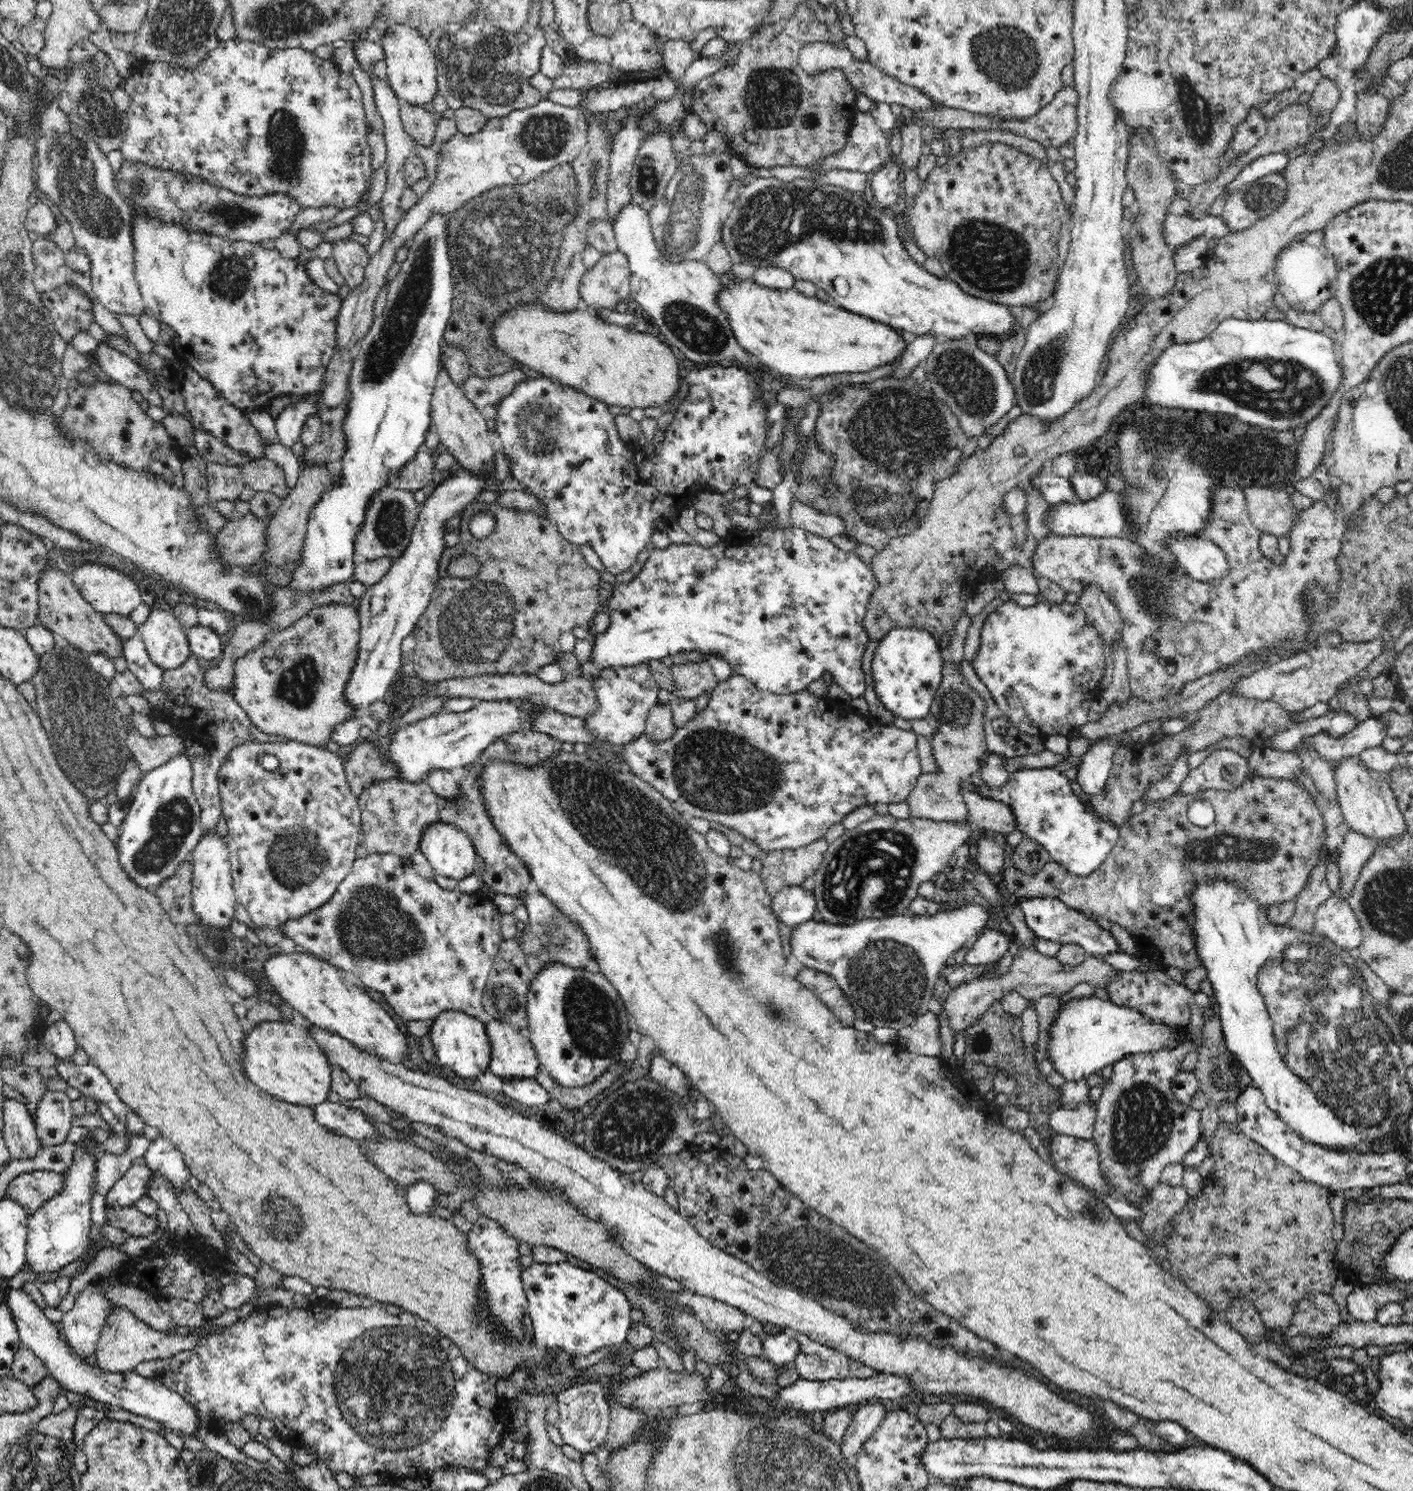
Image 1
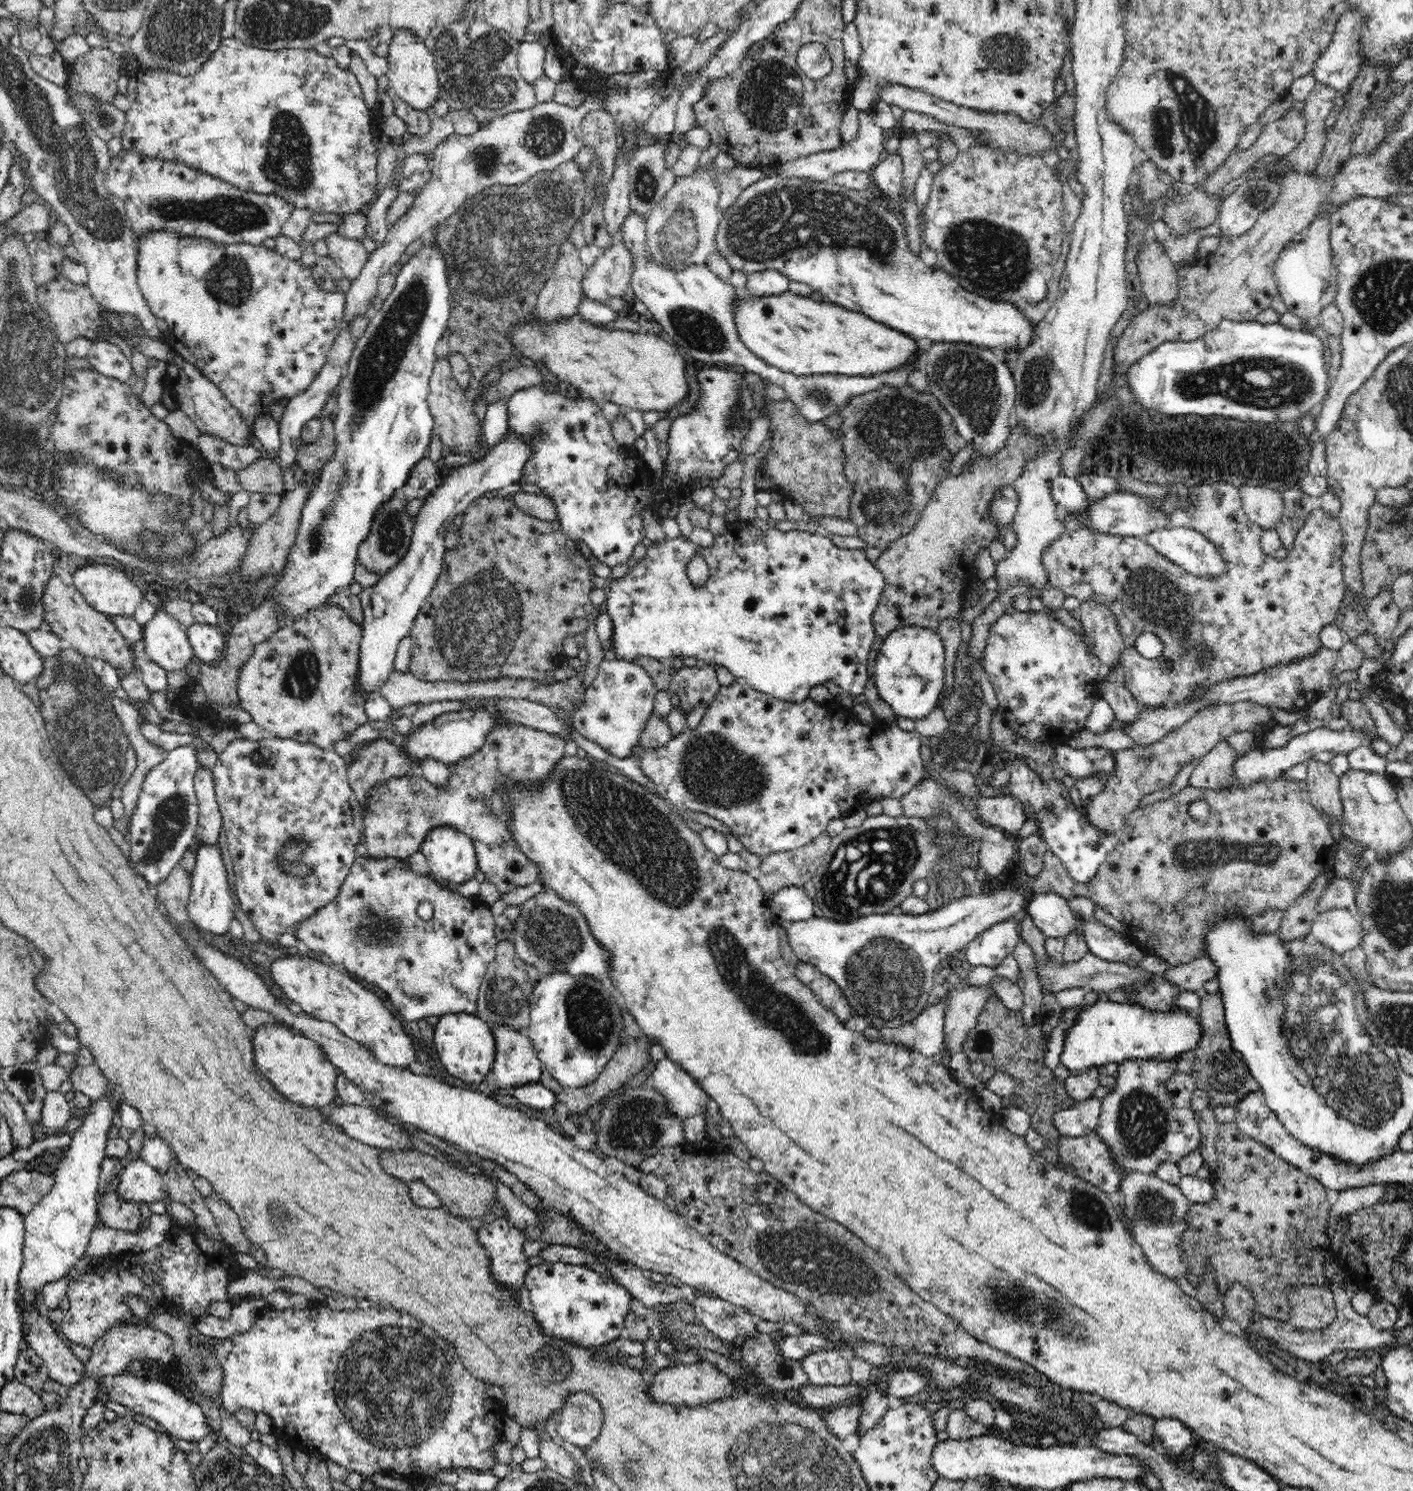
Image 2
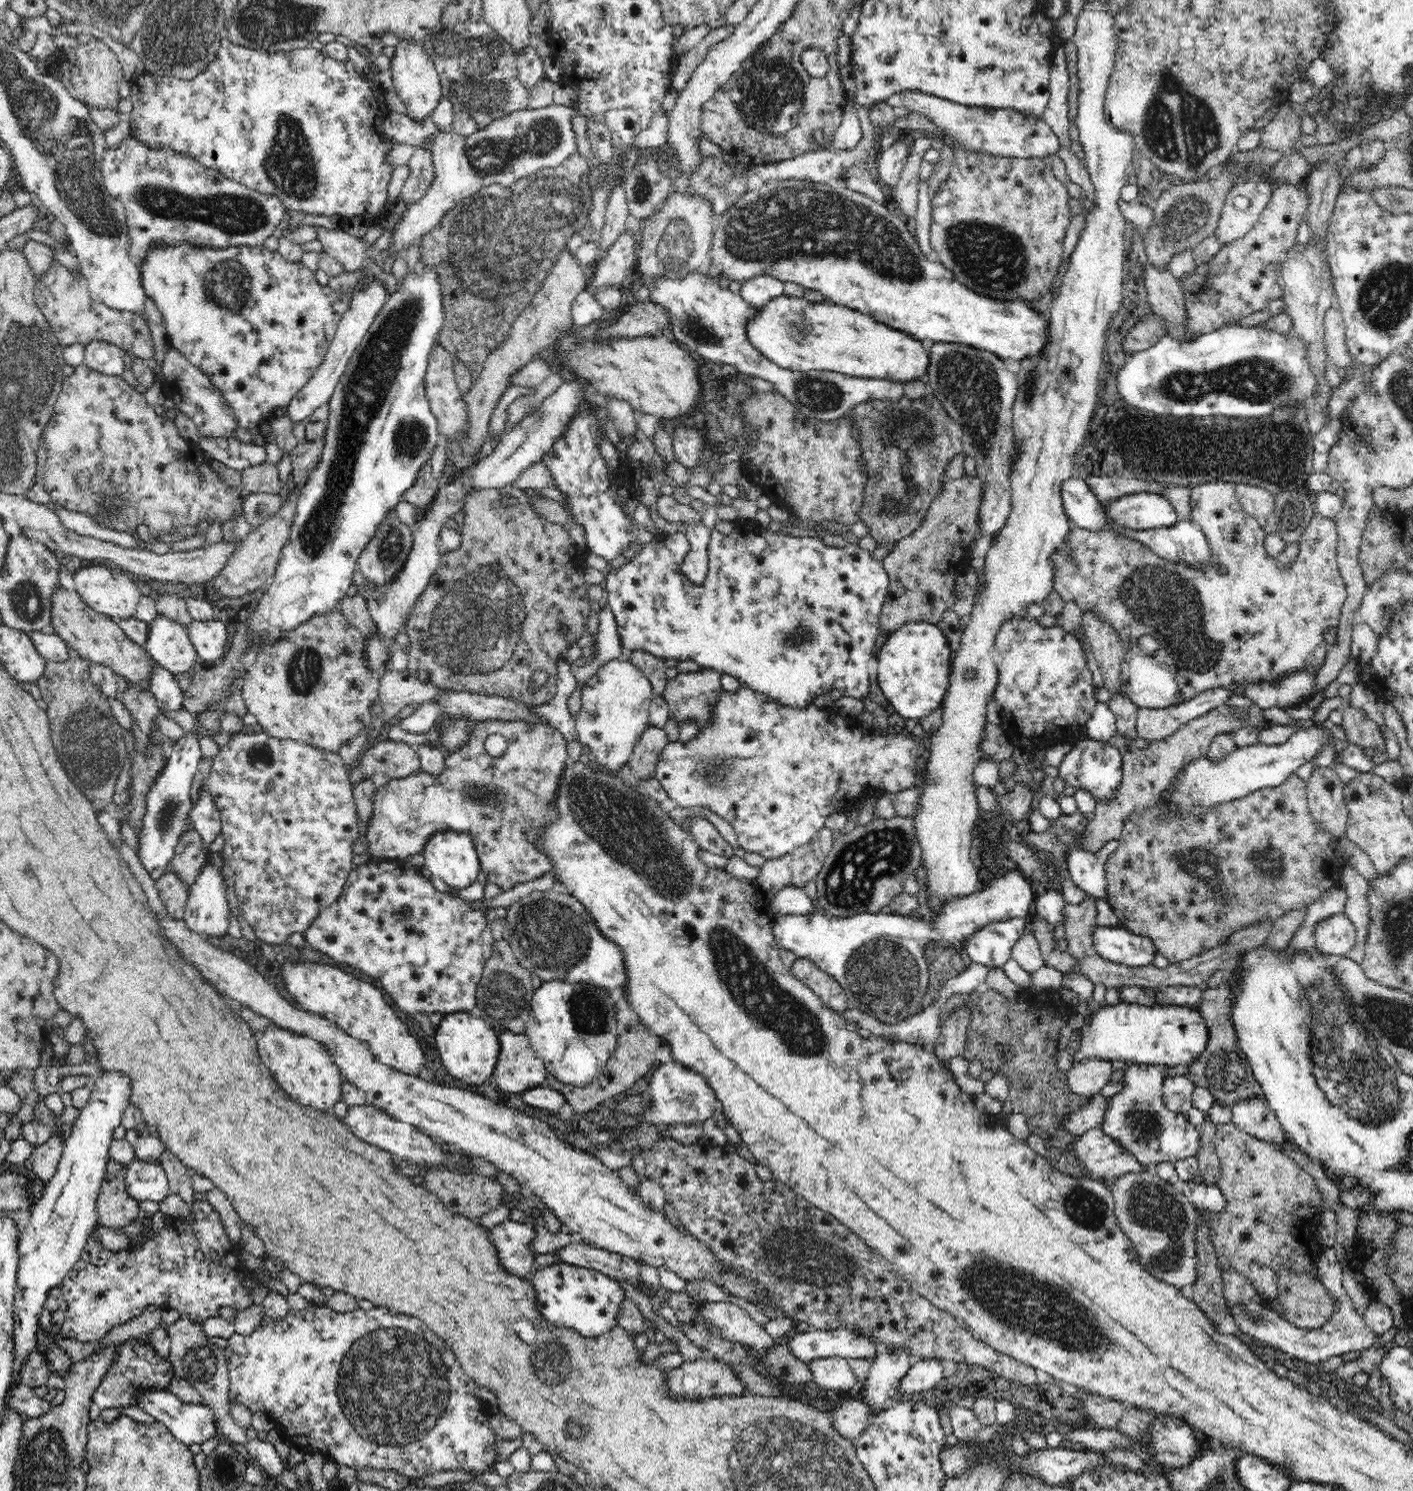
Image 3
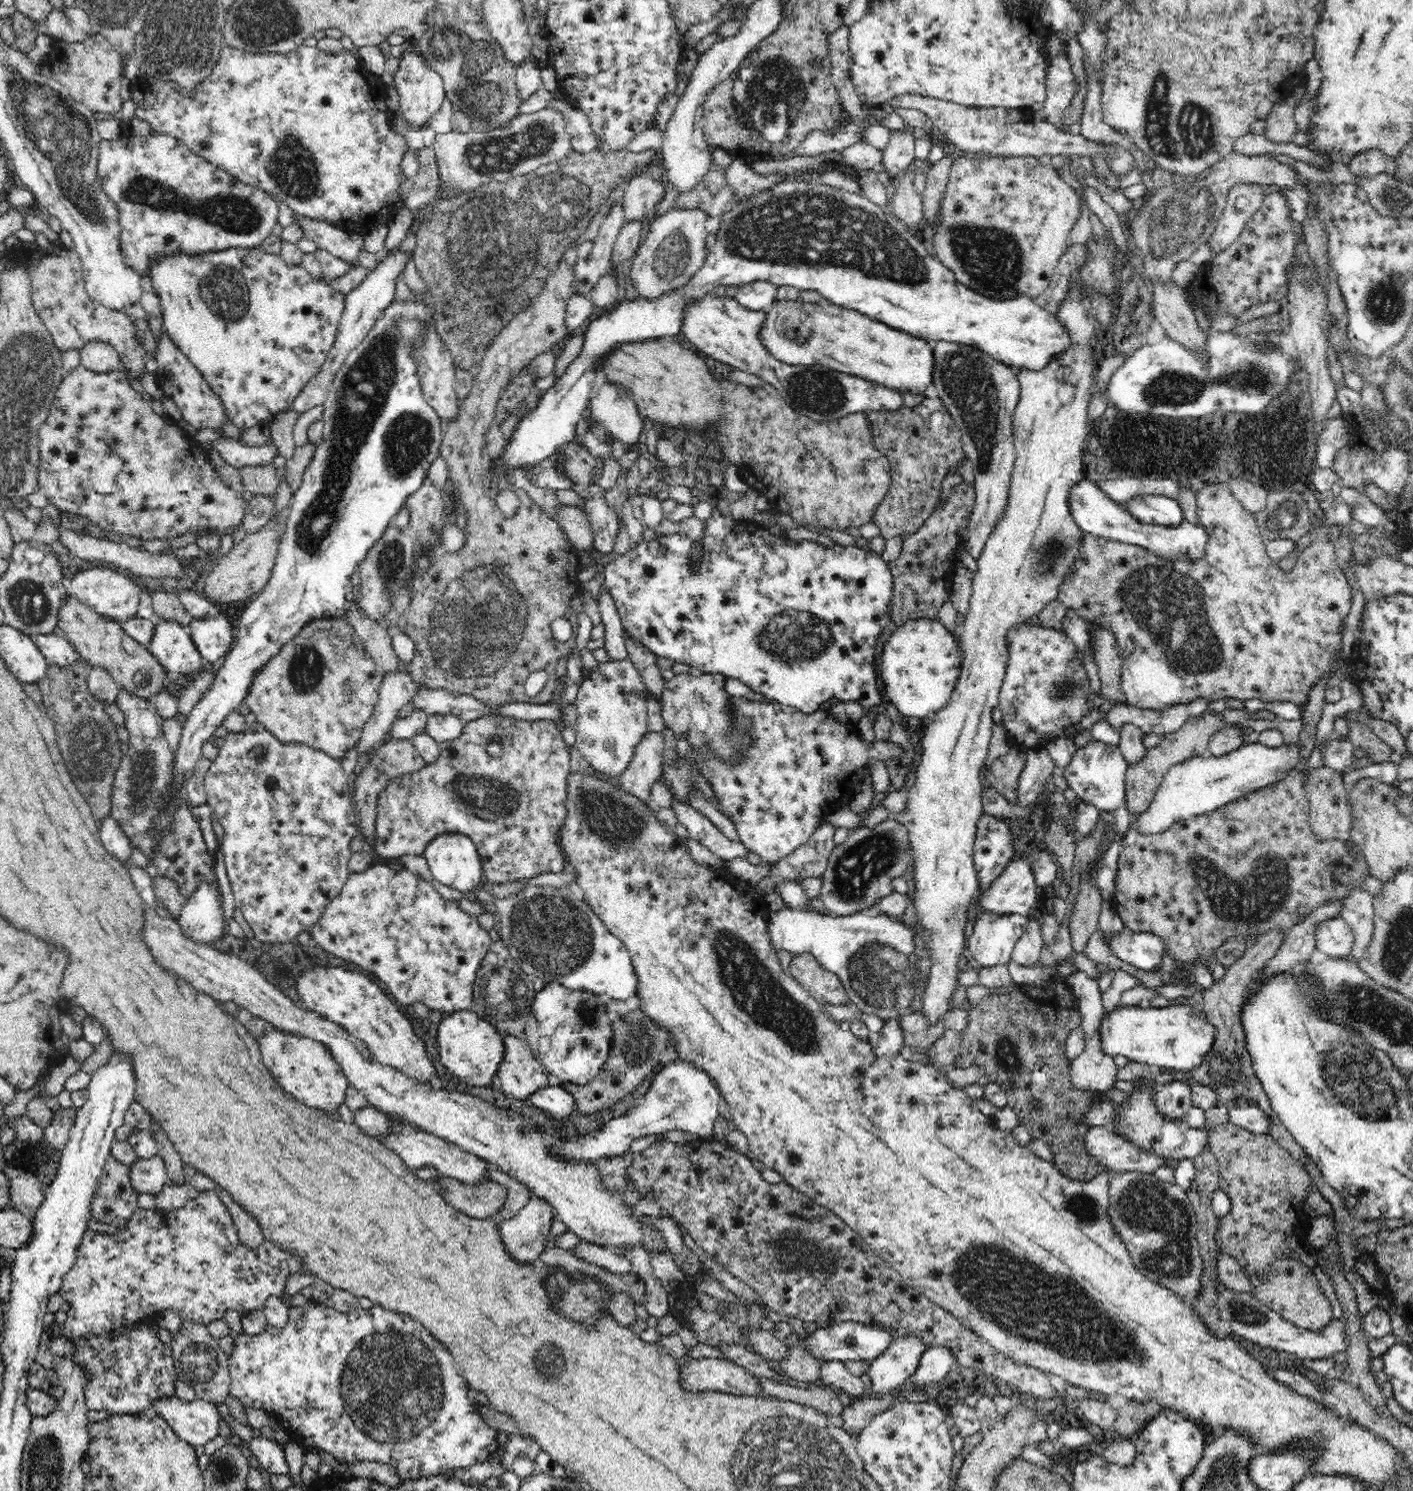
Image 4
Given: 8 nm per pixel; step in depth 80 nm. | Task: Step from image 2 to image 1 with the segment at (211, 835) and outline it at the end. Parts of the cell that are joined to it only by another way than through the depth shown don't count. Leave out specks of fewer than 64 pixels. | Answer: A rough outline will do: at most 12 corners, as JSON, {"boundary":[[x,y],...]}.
{"boundary":[[199,659],[163,672],[164,720],[207,752],[191,761],[202,836],[222,815],[217,774],[252,721],[209,689]]}

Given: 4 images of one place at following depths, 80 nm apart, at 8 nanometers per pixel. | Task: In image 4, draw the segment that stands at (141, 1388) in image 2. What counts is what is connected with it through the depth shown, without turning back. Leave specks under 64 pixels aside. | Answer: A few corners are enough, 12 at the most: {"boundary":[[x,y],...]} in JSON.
{"boundary":[[157,1398],[151,1412],[163,1415],[193,1447],[220,1432],[214,1403]]}

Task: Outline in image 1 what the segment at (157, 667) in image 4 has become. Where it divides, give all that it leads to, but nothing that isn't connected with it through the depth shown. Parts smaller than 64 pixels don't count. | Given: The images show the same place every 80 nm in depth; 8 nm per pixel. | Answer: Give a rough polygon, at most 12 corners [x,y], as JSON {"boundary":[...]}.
{"boundary":[[46,568],[39,620],[83,653],[124,656],[123,639],[62,568]]}

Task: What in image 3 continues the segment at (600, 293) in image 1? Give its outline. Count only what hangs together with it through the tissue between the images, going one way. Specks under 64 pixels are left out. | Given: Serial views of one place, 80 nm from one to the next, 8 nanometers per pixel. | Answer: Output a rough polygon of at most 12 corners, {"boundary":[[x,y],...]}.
{"boundary":[[624,231],[609,246],[586,290],[625,289],[634,279],[638,244]]}

